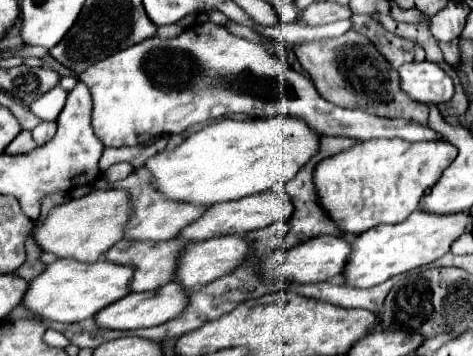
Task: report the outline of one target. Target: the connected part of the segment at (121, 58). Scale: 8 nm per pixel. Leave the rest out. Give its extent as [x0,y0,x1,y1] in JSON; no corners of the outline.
[78,22,440,148]

